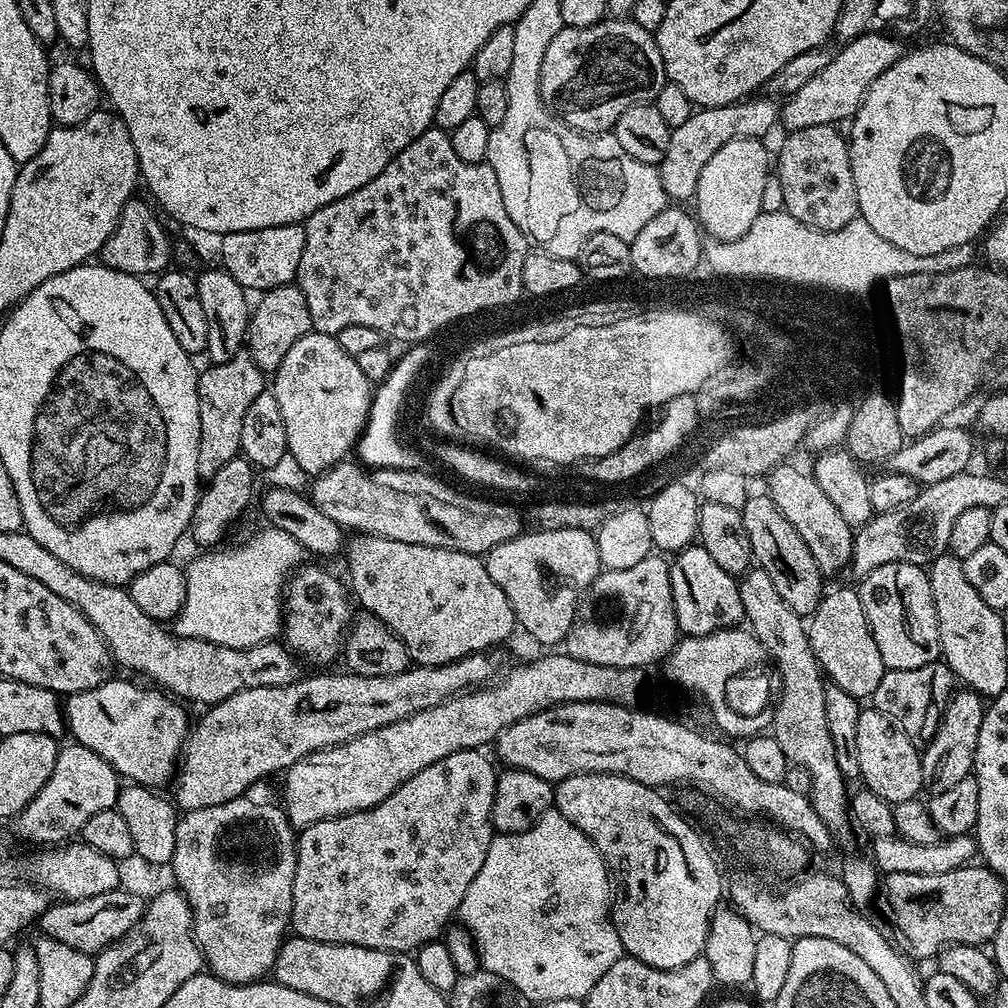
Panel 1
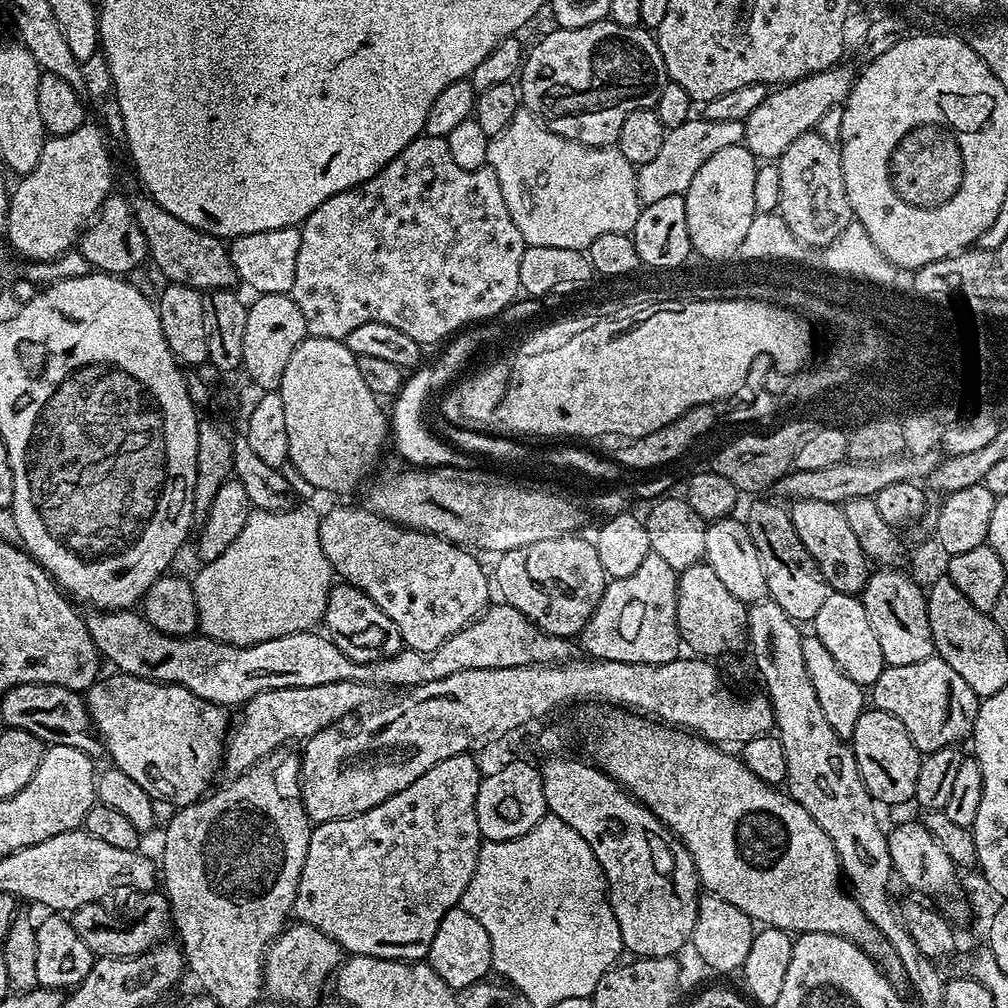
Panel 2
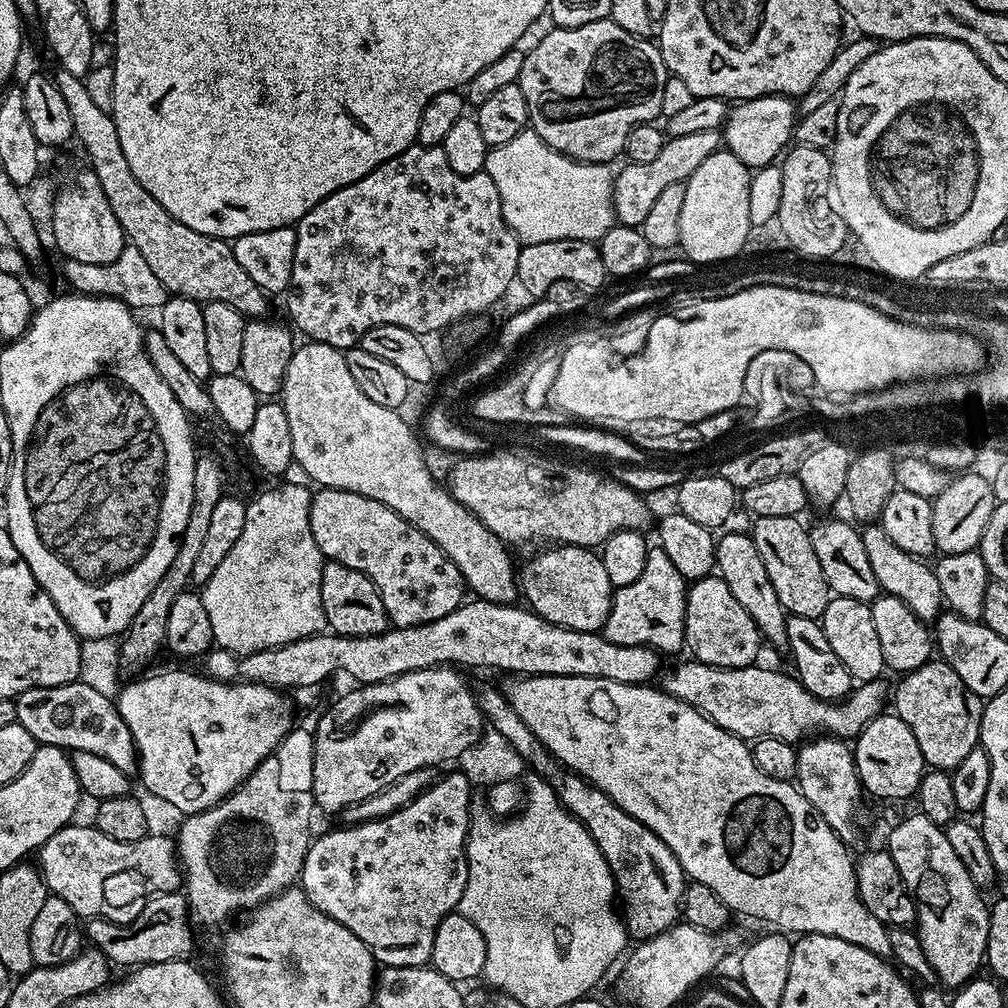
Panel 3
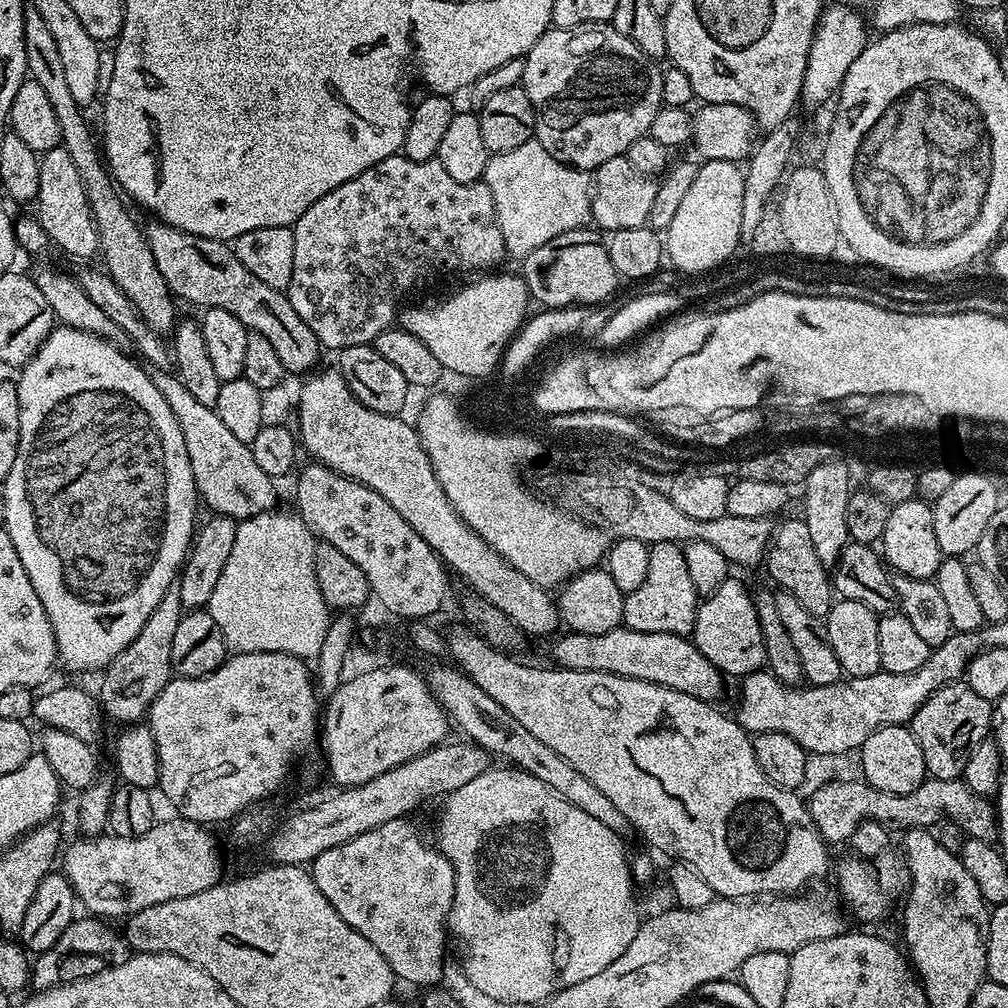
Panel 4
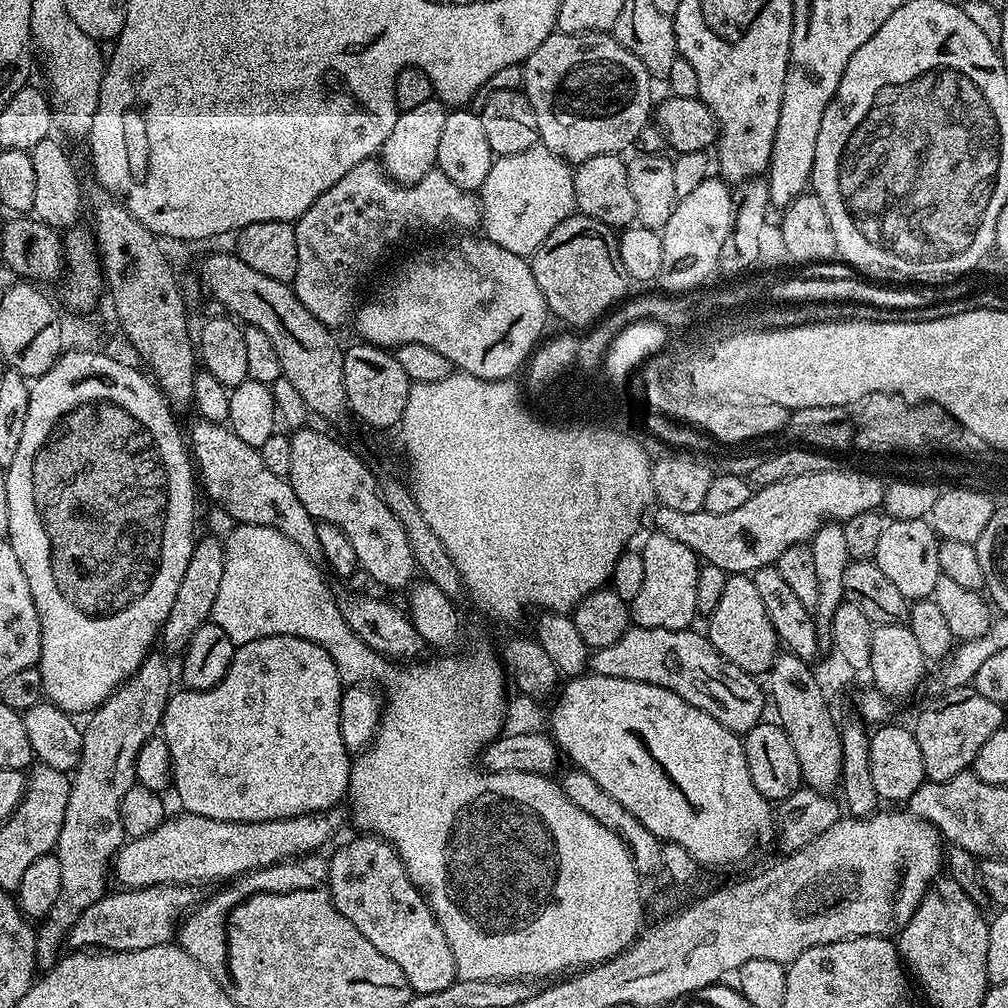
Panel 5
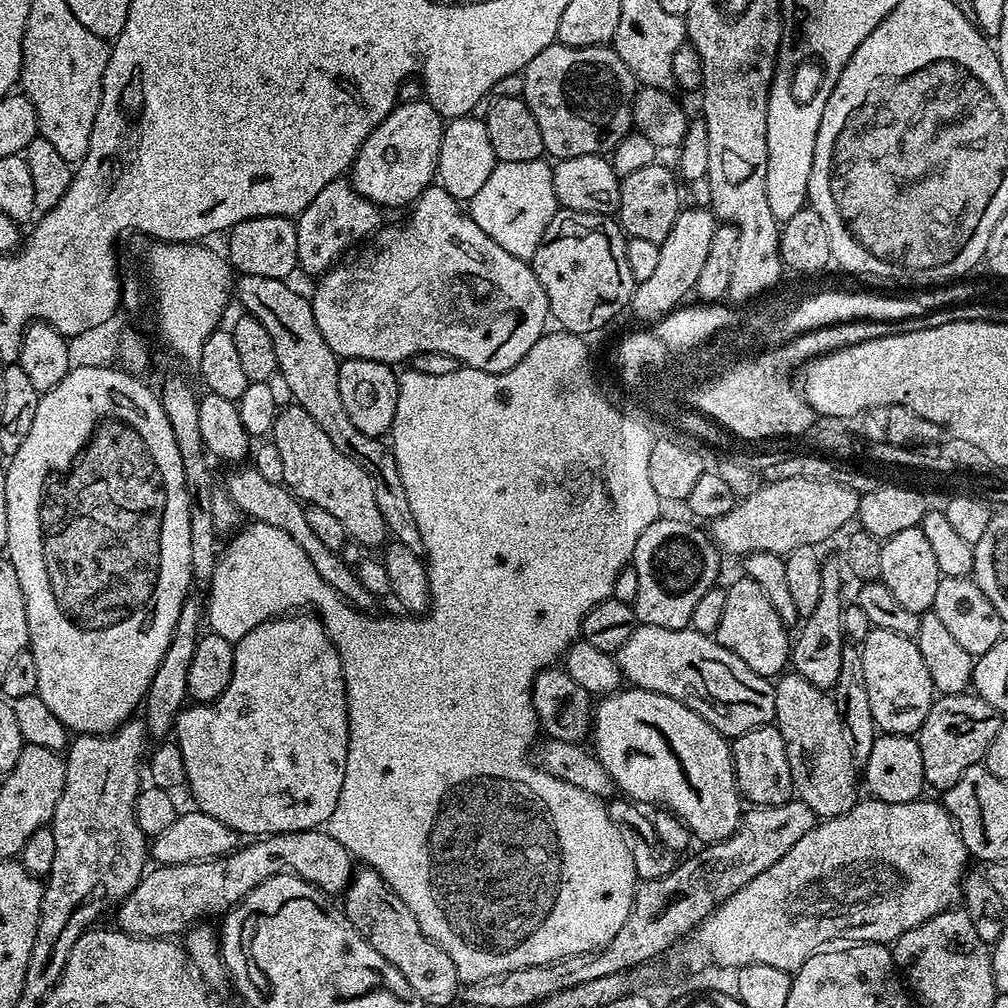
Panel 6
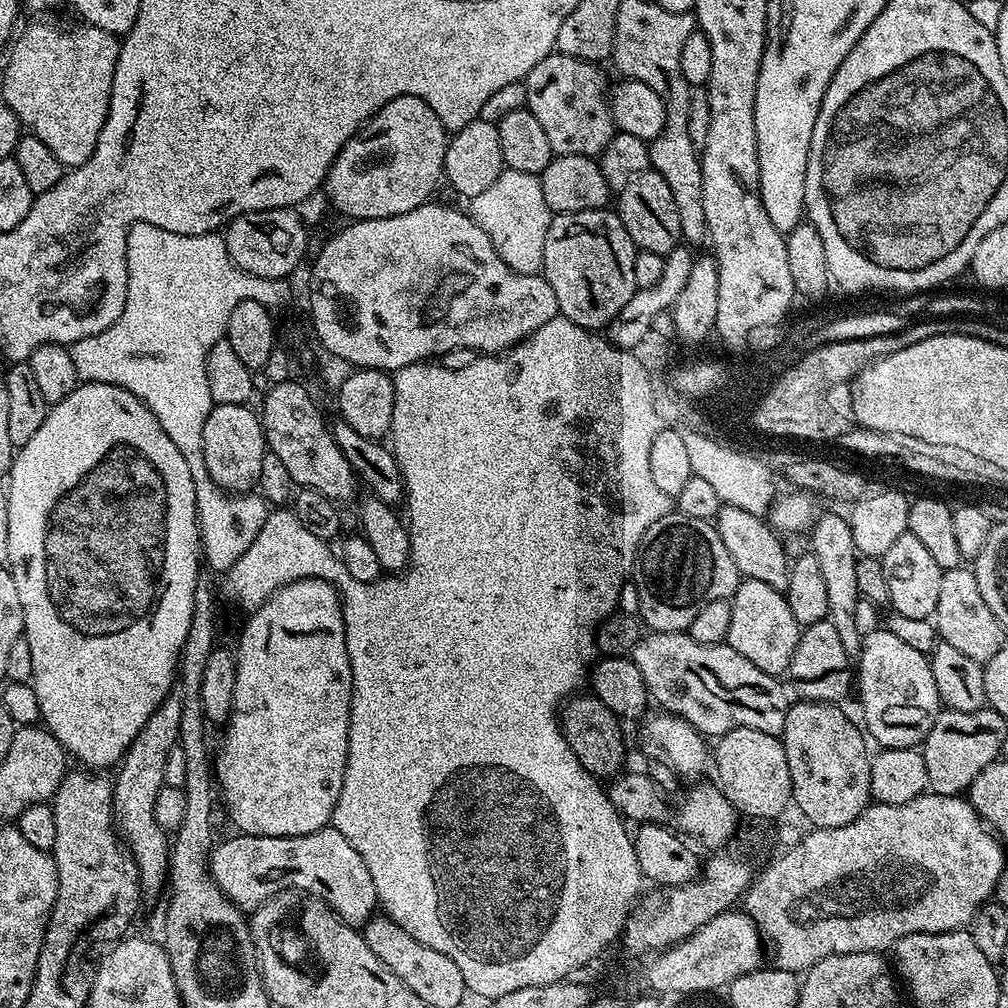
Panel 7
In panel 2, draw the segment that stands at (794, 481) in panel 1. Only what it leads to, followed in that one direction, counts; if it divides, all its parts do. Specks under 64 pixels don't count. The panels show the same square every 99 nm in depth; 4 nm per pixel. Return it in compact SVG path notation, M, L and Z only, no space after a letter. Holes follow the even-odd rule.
M797 500L790 511L798 538L802 538L802 546L810 550L810 558L818 562L818 570L822 570L822 578L826 578L829 589L851 596L863 593L870 575L870 561L862 546L858 546L858 537L850 530L850 522L846 522L843 507L830 502Z

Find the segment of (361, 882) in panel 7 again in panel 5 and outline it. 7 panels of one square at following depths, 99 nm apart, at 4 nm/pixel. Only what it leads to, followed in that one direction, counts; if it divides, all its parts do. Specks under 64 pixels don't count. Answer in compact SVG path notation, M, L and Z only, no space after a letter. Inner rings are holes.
M159 884L149 888L109 891L98 902L86 906L72 924L68 940L84 950L133 952L155 944L169 943L177 935L182 917L197 903L197 889L182 884Z

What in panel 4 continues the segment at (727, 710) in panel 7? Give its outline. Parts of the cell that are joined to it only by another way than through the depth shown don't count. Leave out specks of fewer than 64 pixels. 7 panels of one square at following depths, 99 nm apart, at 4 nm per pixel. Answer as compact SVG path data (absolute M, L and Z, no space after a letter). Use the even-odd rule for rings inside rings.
M623 626L606 634L582 634L571 630L563 634L565 636L557 635L551 641L552 656L556 659L553 661L561 668L605 672L618 674L622 678L654 682L709 702L719 701L719 696L724 692L724 673L696 649L691 639L674 634L646 634L642 630L630 630Z

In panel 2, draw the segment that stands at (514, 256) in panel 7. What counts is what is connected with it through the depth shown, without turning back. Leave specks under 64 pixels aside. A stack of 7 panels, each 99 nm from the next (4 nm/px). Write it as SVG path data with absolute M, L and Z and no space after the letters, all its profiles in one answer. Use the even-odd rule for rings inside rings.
M527 110L516 112L510 126L506 130L502 130L502 134L489 139L487 167L498 178L498 186L502 186L502 198L506 198L506 210L510 210L510 218L514 218L514 226L518 226L525 245L558 246L566 250L586 250L590 246L590 242L594 242L594 238L598 238L601 234L631 233L634 222L638 222L638 214L642 205L638 194L638 186L636 185L636 168L620 153L620 149L615 146L587 148L584 144L562 138L545 128L537 120L533 112Z

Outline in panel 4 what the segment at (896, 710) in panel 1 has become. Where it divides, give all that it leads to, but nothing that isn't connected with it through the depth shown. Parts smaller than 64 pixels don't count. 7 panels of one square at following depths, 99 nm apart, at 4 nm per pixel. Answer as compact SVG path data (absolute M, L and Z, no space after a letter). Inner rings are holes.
M967 682L947 684L930 694L910 725L918 746L922 746L925 773L934 780L961 779L974 746L989 739L993 711L993 701L982 698L982 694L974 694Z

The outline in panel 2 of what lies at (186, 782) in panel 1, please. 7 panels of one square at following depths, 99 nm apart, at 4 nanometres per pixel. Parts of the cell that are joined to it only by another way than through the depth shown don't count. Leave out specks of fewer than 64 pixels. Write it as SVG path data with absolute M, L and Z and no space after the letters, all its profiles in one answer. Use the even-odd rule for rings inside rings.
M347 680L346 682L326 682L326 686L298 686L282 690L266 690L254 698L250 698L239 709L240 717L235 717L228 733L228 739L222 753L223 771L228 771L229 777L238 777L244 771L250 770L260 759L266 758L272 751L291 745L291 740L307 741L308 737L326 730L332 724L337 724L344 716L351 716L367 709L373 703L372 699L378 693L377 685L363 684Z

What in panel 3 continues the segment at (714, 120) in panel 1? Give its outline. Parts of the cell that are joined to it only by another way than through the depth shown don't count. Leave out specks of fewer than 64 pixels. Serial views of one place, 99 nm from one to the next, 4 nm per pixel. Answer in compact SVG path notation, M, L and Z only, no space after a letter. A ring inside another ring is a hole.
M701 130L695 134L682 134L665 139L662 150L654 162L641 164L625 163L621 172L615 173L612 182L612 205L616 211L616 219L621 224L633 226L643 225L646 214L650 214L654 201L666 190L666 186L674 186L674 182L686 182L710 154L718 151L722 144L721 133L717 130Z

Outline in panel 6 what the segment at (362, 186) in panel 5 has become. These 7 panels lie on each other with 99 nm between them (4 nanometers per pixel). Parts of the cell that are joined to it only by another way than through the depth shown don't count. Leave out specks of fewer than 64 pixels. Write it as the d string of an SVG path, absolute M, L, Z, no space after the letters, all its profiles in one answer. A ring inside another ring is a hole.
M347 179L330 182L319 192L318 198L306 206L294 223L298 234L298 268L308 276L319 278L339 264L345 254L351 253L361 242L382 227L381 205L358 194Z

